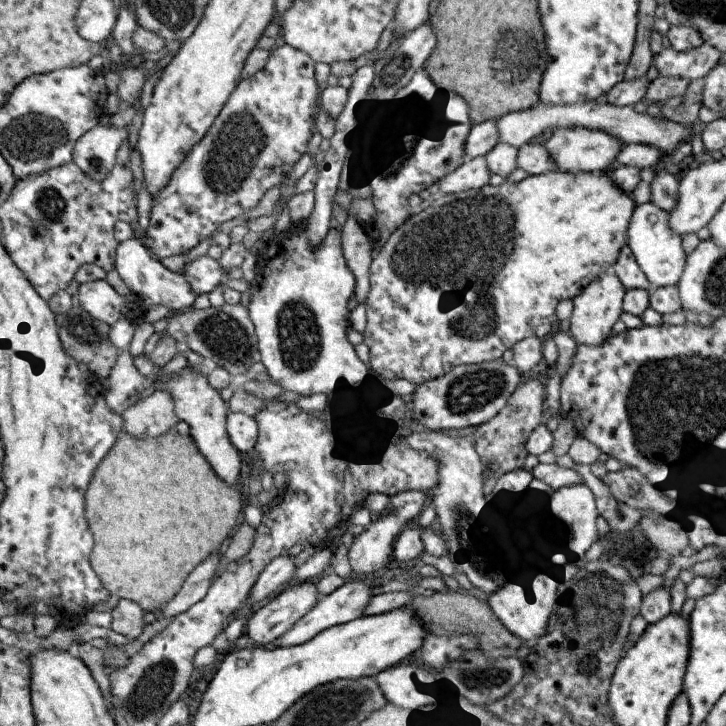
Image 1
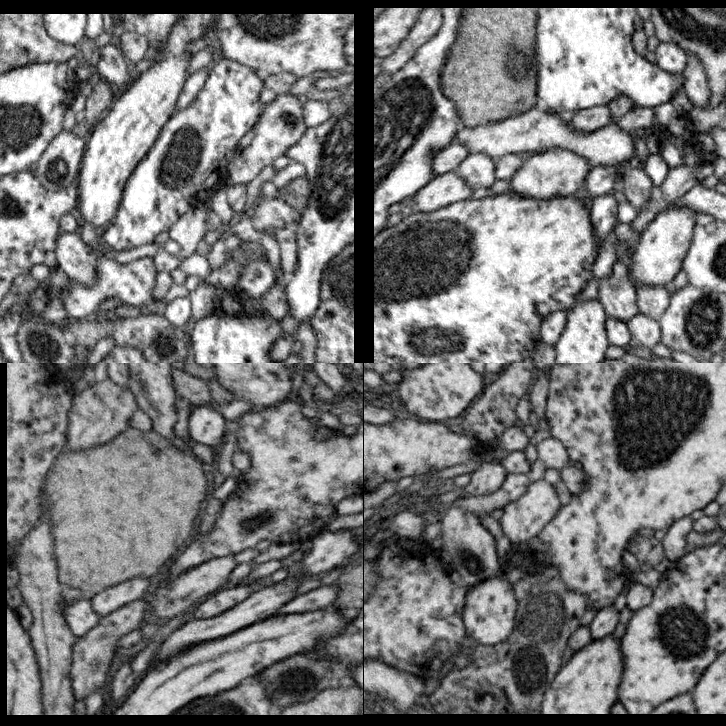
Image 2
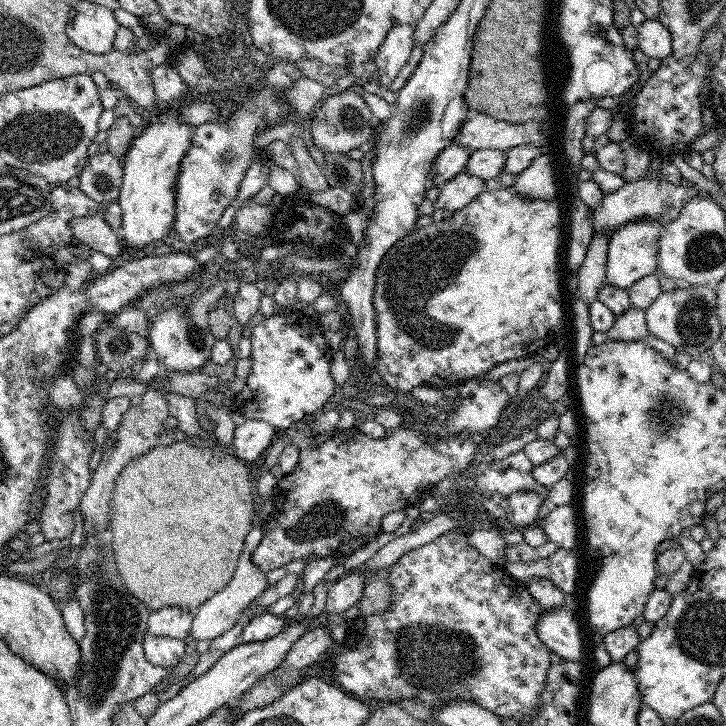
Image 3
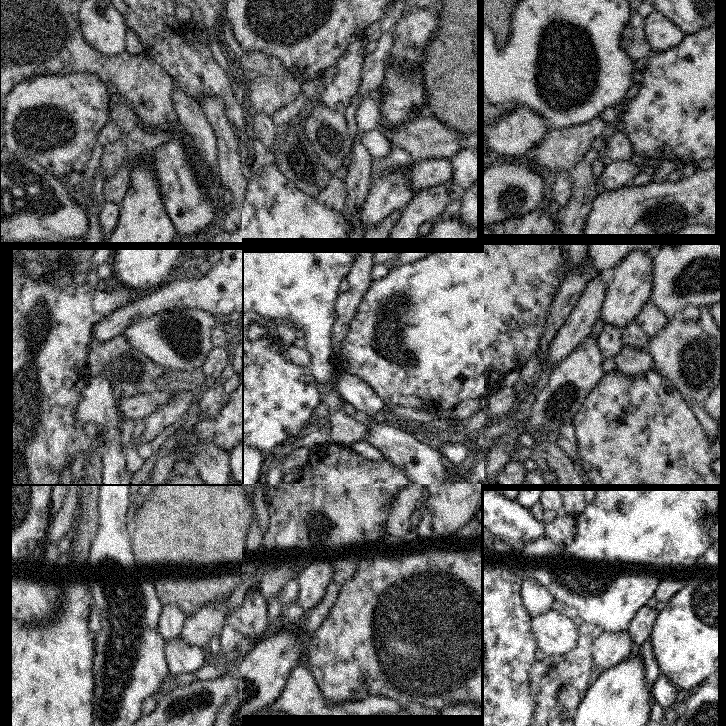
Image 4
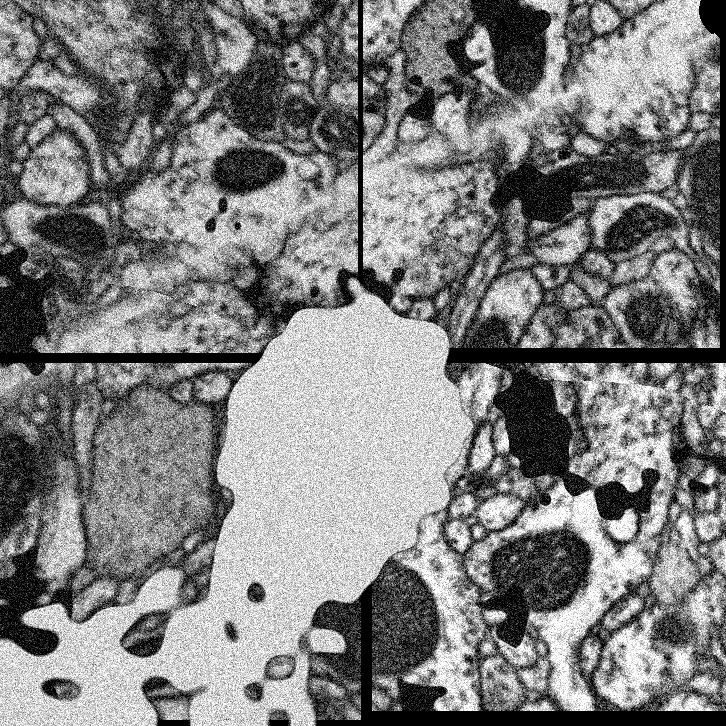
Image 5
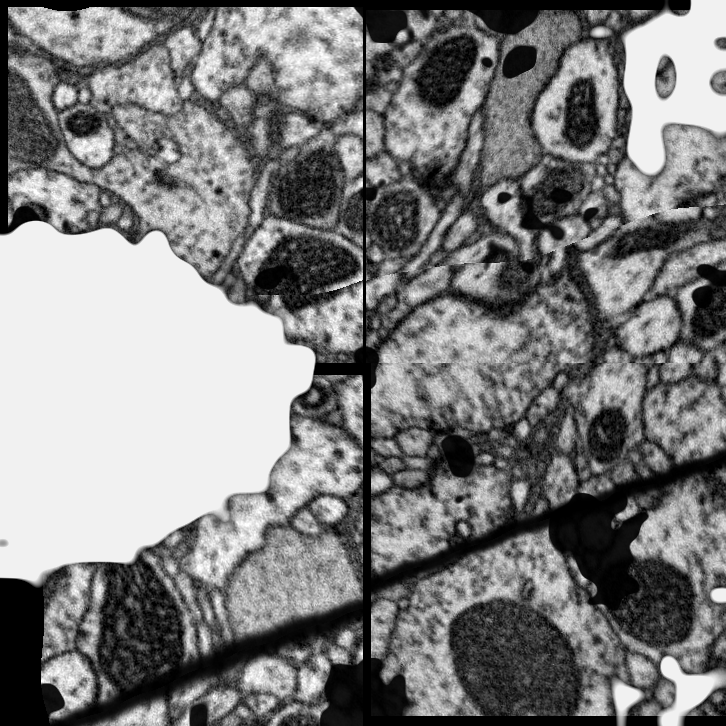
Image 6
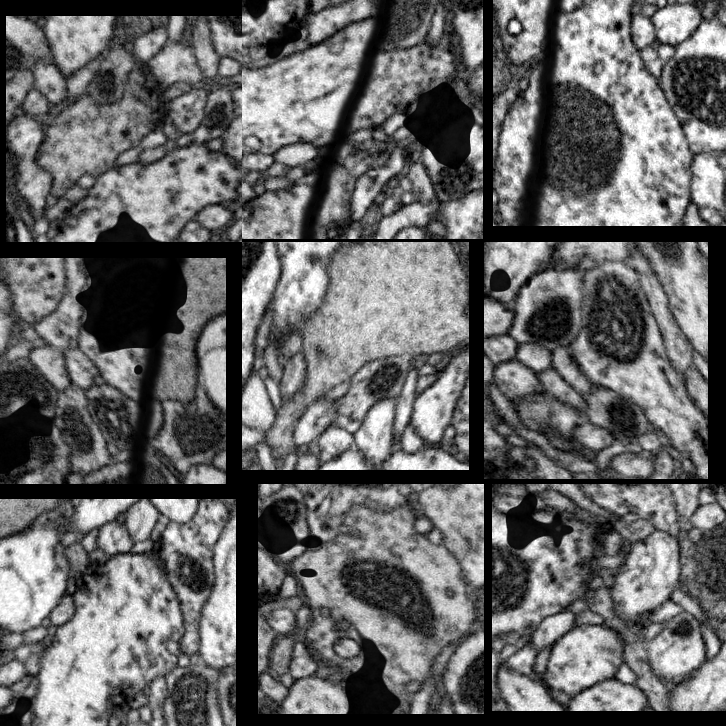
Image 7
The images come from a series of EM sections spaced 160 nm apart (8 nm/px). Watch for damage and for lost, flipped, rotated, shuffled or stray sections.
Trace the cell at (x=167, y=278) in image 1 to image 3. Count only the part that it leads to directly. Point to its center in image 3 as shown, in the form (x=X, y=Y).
(x=93, y=231)

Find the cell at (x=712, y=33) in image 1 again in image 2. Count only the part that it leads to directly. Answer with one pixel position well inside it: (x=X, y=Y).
(x=715, y=39)

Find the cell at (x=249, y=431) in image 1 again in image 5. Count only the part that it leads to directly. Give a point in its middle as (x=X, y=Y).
(x=213, y=386)

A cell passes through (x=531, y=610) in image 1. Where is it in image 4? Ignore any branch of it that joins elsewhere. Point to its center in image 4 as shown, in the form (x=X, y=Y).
(x=555, y=634)

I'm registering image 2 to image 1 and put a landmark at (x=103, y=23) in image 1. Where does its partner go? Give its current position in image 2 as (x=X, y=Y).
(x=80, y=18)

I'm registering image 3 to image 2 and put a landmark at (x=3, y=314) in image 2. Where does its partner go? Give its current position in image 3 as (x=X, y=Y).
(x=64, y=310)

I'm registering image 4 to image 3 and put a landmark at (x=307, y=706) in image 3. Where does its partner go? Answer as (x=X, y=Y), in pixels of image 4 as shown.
(x=301, y=694)

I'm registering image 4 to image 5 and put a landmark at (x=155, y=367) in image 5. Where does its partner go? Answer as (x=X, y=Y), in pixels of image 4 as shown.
(x=195, y=456)

